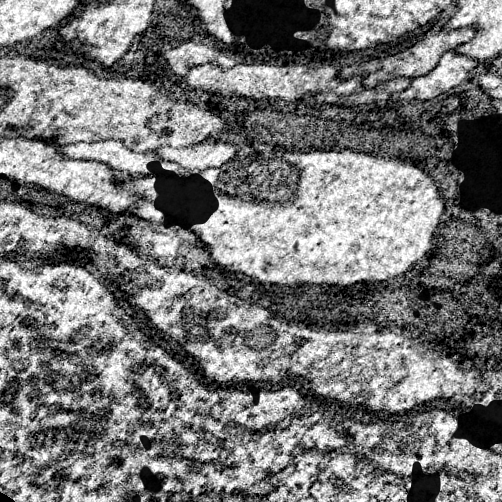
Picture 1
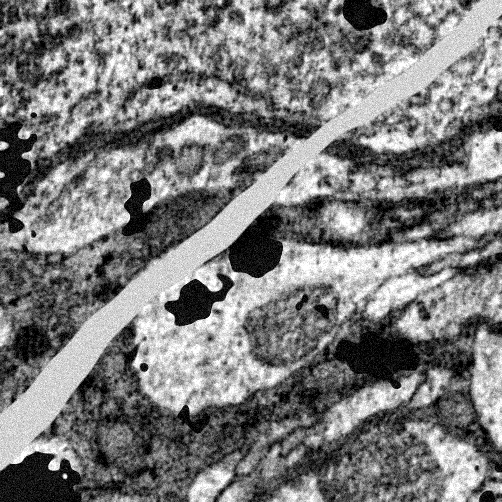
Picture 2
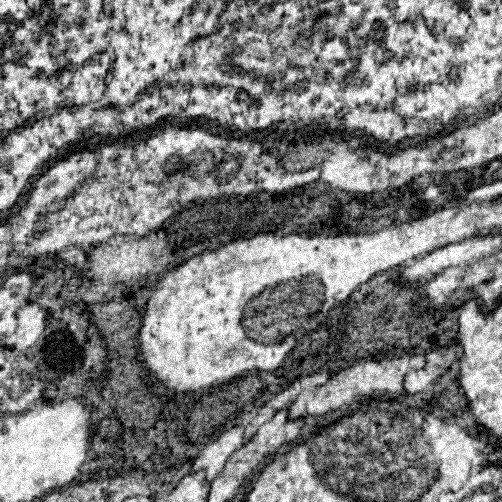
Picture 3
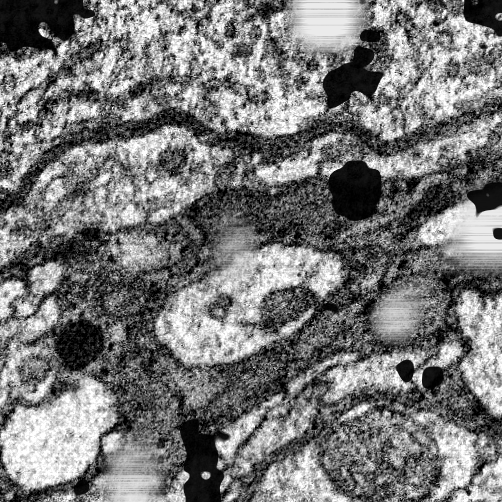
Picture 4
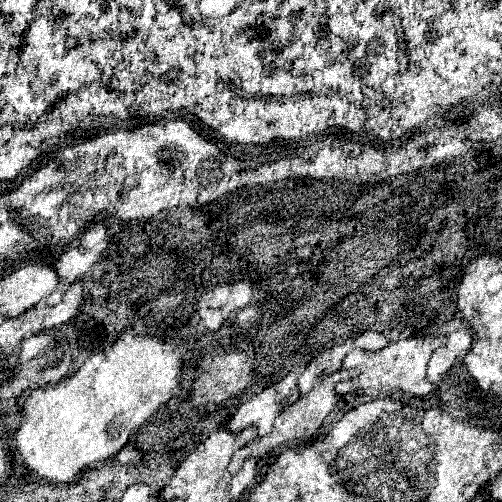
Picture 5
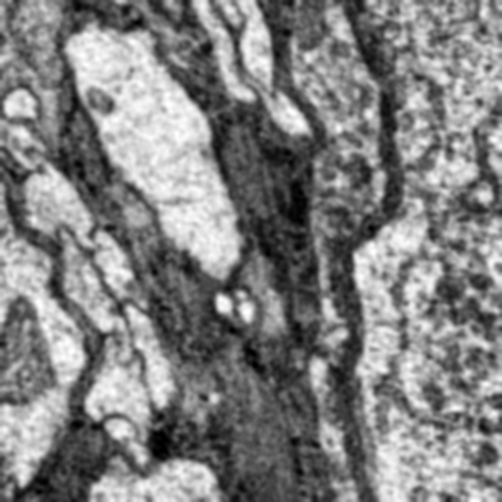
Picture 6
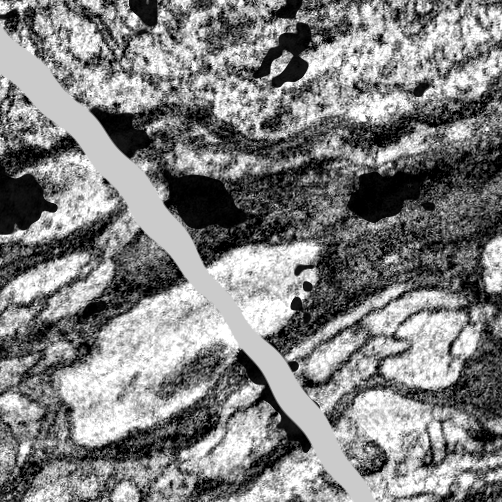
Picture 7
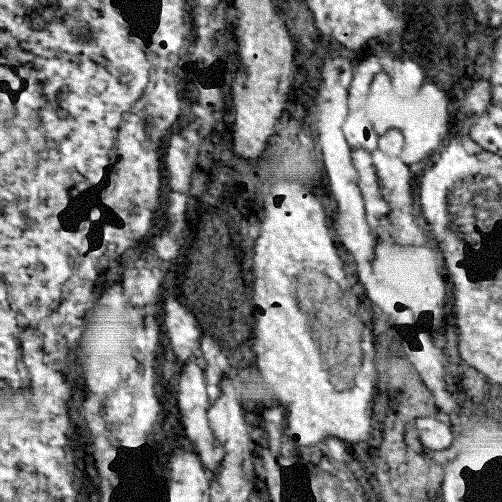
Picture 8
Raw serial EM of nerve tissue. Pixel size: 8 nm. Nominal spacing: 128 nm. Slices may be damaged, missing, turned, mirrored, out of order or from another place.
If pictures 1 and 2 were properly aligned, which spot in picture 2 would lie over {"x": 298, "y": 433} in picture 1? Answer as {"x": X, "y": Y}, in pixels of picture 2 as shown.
{"x": 106, "y": 116}

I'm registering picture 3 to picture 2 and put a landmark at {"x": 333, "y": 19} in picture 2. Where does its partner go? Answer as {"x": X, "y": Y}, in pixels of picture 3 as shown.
{"x": 337, "y": 24}

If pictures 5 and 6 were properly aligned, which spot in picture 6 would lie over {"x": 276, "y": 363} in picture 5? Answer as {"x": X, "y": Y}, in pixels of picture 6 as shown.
{"x": 137, "y": 261}

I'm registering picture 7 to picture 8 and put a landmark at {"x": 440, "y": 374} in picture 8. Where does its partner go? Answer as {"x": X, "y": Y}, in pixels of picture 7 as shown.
{"x": 180, "y": 482}

